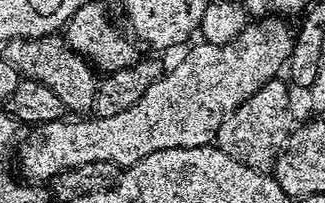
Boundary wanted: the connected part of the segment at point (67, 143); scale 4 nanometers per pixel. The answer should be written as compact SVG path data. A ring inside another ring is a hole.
M264 18L249 23L238 38L225 44L197 42L181 58L180 65L155 80L130 110L113 116L63 119L39 125L36 136L30 137L28 144L19 145L19 167L21 164L36 179L33 181L48 182L59 172L86 166L86 162L131 166L158 150L212 144L225 118L263 84L277 79L279 72L276 71L287 65L294 36L284 29L284 24L280 18Z

